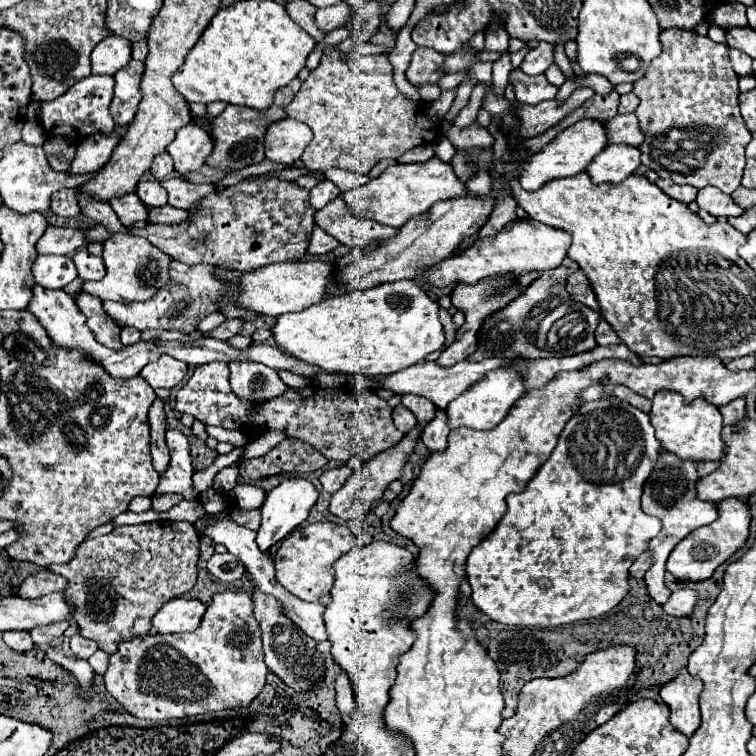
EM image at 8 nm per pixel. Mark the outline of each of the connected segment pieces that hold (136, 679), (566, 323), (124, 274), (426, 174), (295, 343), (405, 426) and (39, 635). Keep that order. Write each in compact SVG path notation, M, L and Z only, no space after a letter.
M245 591L215 593L209 601L201 625L193 633L145 635L119 643L119 651L111 655L109 669L103 675L105 687L125 707L127 713L149 721L185 719L201 713L251 705L253 699L263 691L265 677L269 673L263 661L259 631L261 629L257 619L253 617L253 601L251 597L245 597Z
M569 257L555 269L541 273L513 303L505 309L487 317L479 331L479 349L469 357L471 361L481 361L485 357L529 357L529 359L551 359L551 357L567 357L583 351L591 351L597 343L593 333L601 315L577 301L565 291L567 275L575 273L579 265Z
M77 191L81 213L89 219L98 223L103 223L105 229L111 233L109 235L109 273L101 281L87 281L83 285L83 291L99 297L101 301L111 299L111 301L147 301L151 299L163 285L169 281L169 265L171 257L167 257L163 251L153 247L147 239L143 237L133 237L127 233L127 229L119 221L115 211L111 209L109 203L95 201L81 191Z
M433 157L425 163L411 163L411 165L395 163L387 167L377 179L371 179L369 183L363 183L347 193L341 193L341 199L345 201L345 205L351 209L355 217L373 219L381 225L399 229L411 217L425 213L433 203L459 197L463 193L465 193L465 187L453 173L451 165Z
M415 281L383 283L367 291L321 301L319 305L311 305L311 309L303 309L299 313L285 313L277 319L273 333L283 351L311 365L319 365L327 373L363 373L369 377L391 375L415 365L429 353L439 351L445 343L443 325L439 321L439 303L433 301Z
M397 405L395 409L393 409L393 421L395 421L395 427L399 429L399 431L403 431L403 433L409 433L413 427L415 427L415 415L409 411L409 409L405 409L403 405Z
M55 621L55 625L35 627L29 633L31 633L31 639L37 647L45 647L45 645L51 645L51 641L59 639L67 627L69 627L69 621Z

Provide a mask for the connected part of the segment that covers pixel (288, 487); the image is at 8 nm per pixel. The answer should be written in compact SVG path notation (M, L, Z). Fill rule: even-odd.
M299 477L285 479L281 485L277 485L273 491L269 491L265 497L265 503L261 507L261 525L259 525L257 537L255 537L255 543L259 545L259 549L267 551L271 545L285 539L297 525L301 525L307 519L309 509L315 505L315 501L317 501L317 491L313 487L313 483L307 479L299 479Z

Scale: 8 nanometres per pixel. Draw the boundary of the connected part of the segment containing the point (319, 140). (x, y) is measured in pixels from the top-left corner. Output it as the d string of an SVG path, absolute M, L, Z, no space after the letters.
M325 47L321 63L305 79L295 99L285 107L287 117L311 127L313 139L301 155L311 171L329 167L349 169L367 175L381 159L397 159L405 151L433 143L441 133L435 119L427 117L425 107L403 95L393 81L393 65L385 55L371 55L345 61L347 53Z

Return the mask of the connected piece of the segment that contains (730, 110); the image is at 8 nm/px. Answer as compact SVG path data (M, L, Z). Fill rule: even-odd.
M665 29L661 33L661 43L661 55L651 61L647 75L633 85L633 91L639 97L635 115L645 135L645 141L639 145L641 163L659 177L671 179L679 185L693 185L697 189L713 185L731 195L741 183L745 147L751 141L751 133L739 113L739 75L731 69L731 61L727 57L729 47L687 29Z

